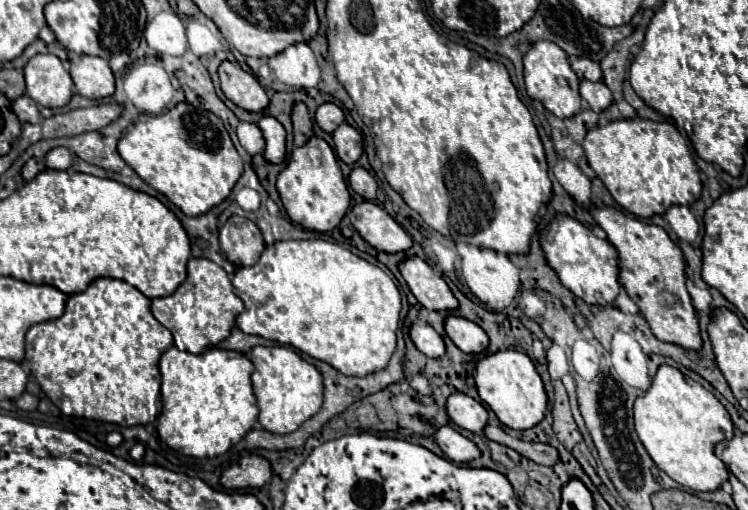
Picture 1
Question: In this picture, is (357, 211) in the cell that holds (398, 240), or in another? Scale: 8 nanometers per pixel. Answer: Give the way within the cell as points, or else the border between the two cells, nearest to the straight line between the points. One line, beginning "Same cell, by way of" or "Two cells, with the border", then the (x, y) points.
Same cell, by way of (378, 231)

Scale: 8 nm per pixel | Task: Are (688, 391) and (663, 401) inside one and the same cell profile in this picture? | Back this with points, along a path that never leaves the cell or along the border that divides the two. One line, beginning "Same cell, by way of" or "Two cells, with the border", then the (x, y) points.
Same cell, by way of (676, 397)

